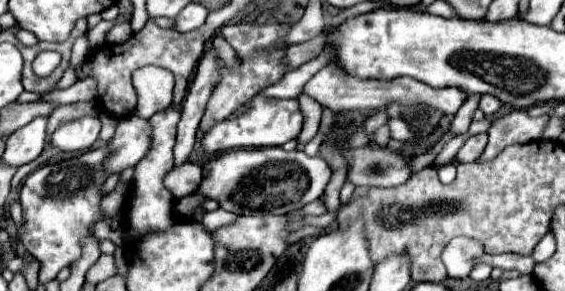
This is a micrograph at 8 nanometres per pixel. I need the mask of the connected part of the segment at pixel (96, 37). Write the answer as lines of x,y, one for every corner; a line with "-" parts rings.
118,17
114,23
100,21
100,23
98,23
98,27
90,29
90,31
88,31
88,43
90,43
90,47
92,47
92,49
96,49
96,47
102,47
102,37
106,35
106,31
108,31
112,25
116,25
116,23
122,23
122,21
126,21
126,19
124,19
124,17

